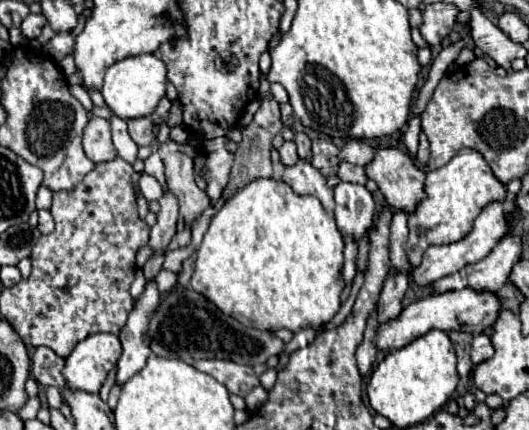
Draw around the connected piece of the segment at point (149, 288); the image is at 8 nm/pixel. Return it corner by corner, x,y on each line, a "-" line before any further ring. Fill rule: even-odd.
151,281
145,285
141,299
135,303
133,311
129,313
127,325
119,333
123,353
117,363
117,379
115,379
117,385
123,385
133,375
137,375
145,367
147,357
151,355
149,341
147,341
147,325
157,305
159,305
159,291
155,281

